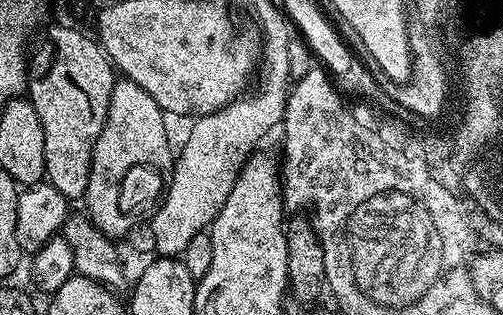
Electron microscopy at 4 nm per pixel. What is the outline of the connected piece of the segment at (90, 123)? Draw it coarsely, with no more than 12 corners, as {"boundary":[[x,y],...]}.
{"boundary":[[76,28],[50,29],[26,72],[44,175],[86,190],[112,61]]}

